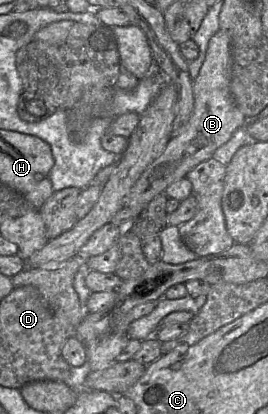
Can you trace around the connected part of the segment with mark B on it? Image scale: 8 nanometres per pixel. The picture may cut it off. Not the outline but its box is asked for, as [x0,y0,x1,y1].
[126,29,246,217]

